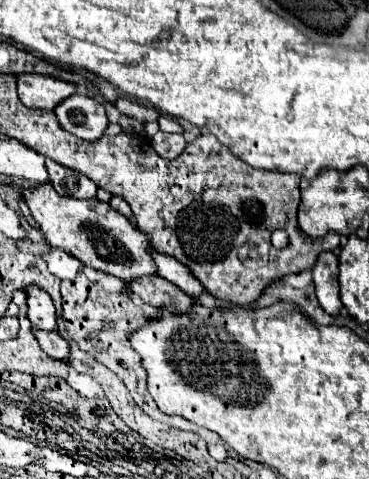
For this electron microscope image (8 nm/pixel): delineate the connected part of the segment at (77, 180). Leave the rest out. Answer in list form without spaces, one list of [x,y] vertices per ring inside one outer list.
[[[45,160],[45,168],[49,172],[49,182],[51,186],[61,194],[61,196],[71,196],[71,198],[95,198],[97,184],[79,172],[65,168],[53,160]]]

